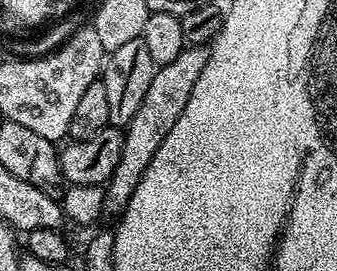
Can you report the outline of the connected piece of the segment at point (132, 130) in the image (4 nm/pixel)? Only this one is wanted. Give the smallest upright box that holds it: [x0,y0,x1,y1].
[104,45,209,217]

